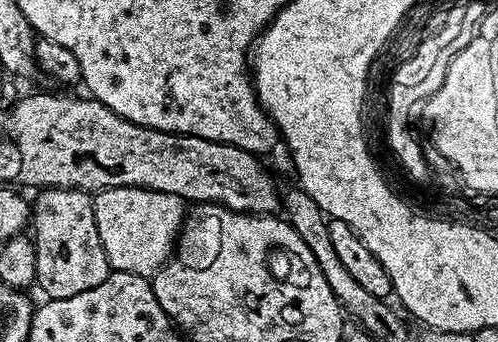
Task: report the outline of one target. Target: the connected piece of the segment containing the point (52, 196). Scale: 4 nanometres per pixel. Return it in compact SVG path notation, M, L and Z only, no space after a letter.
M47 187L36 192L37 200L31 203L31 232L33 240L33 248L35 249L35 269L37 270L38 288L42 287L44 293L51 299L62 299L63 297L75 297L75 293L84 293L86 289L95 289L95 285L99 285L109 276L110 266L107 261L107 253L103 249L103 241L99 241L99 229L95 225L95 209L93 208L93 195L88 191L80 191L77 187Z

